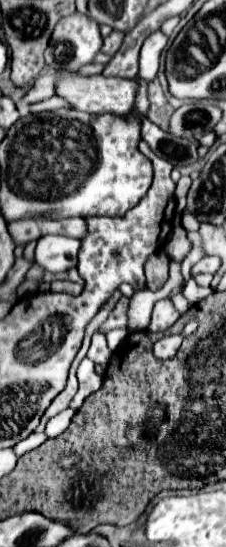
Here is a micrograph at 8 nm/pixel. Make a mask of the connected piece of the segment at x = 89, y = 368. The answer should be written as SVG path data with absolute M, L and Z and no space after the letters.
M83 359L79 369L77 369L77 379L79 379L79 391L75 395L75 399L71 401L71 407L73 409L79 409L83 405L83 401L95 393L101 383L103 383L103 377L95 373L95 363L91 359Z

